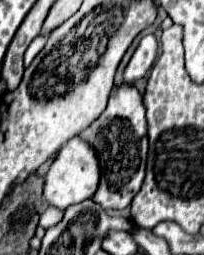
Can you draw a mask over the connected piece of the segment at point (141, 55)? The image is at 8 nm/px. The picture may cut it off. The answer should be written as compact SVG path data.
M145 35L141 39L141 43L137 45L131 61L127 63L123 79L127 83L135 83L137 79L141 79L153 67L155 59L157 59L157 53L159 53L159 41L157 41L157 37L155 35Z

